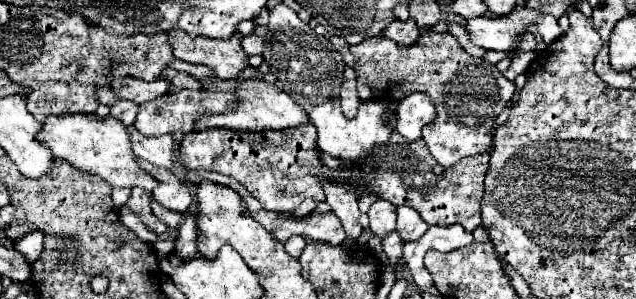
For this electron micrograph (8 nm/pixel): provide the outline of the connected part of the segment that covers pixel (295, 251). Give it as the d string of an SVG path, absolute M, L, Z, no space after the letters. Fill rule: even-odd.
M293 236L291 240L285 242L285 250L287 250L287 254L291 254L293 258L299 258L301 252L303 252L303 248L305 248L305 244L307 244L305 238L301 238L301 236Z

